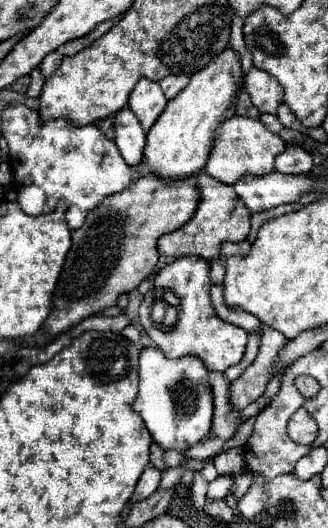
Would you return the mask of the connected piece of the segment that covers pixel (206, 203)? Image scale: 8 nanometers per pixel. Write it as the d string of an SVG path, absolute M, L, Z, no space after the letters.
M199 174L197 182L199 182L199 190L201 190L201 202L199 202L199 208L193 214L193 218L183 228L173 230L159 238L157 250L165 256L173 256L173 258L201 256L205 260L213 260L219 256L221 242L227 242L227 240L239 242L239 240L245 240L249 234L251 214L245 208L245 204L237 198L233 186L227 186L215 178L207 178L207 174Z

